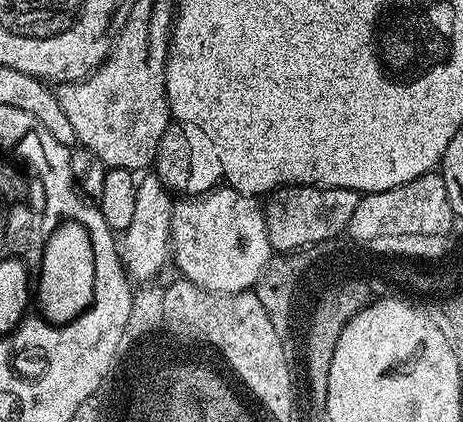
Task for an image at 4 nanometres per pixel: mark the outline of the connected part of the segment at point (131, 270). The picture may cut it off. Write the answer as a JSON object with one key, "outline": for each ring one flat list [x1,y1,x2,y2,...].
{"outline":[[143,174,137,180,137,199,133,222,121,234,123,267,132,281,151,280,172,259,171,209,173,196,166,184,155,174]]}

